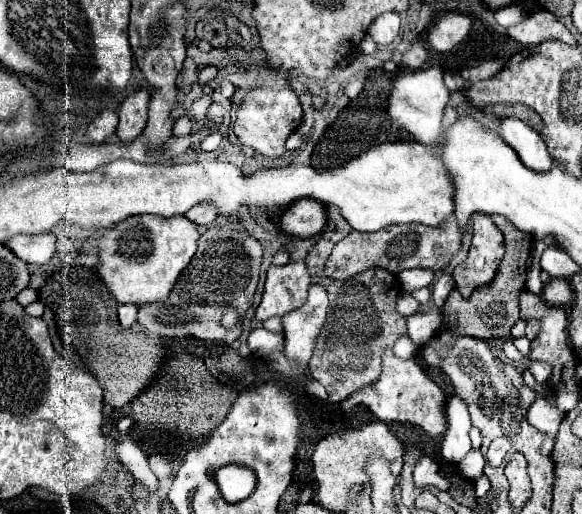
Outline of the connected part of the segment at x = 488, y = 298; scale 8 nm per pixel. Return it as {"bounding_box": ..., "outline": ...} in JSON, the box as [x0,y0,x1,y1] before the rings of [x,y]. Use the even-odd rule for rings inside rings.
{"bounding_box":[442,215,532,339],"outline":[[[500,215],[492,217],[492,221],[504,233],[506,255],[500,263],[494,279],[488,285],[474,289],[474,293],[468,299],[464,299],[456,289],[448,295],[442,311],[448,317],[448,325],[450,325],[448,329],[454,337],[468,335],[468,337],[478,337],[478,339],[508,339],[510,329],[520,319],[518,297],[526,287],[526,269],[528,269],[530,251],[532,251],[532,237],[518,231],[514,225],[510,225],[508,219],[502,219]]]}

